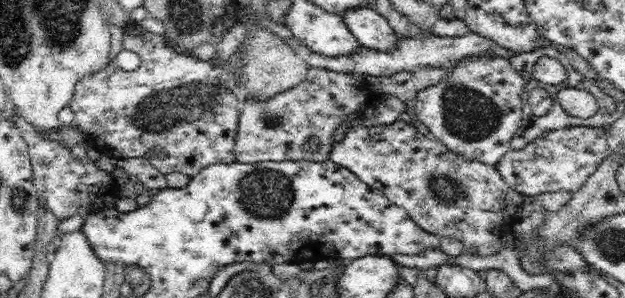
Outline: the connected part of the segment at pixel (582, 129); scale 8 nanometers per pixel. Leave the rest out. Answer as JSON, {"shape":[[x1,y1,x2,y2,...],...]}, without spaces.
{"shape":[[559,126,543,130,541,135,521,148,509,150,500,158,497,169,503,183,529,197,543,192,557,192,562,188,573,193,596,172,603,162,606,130,595,126]]}

